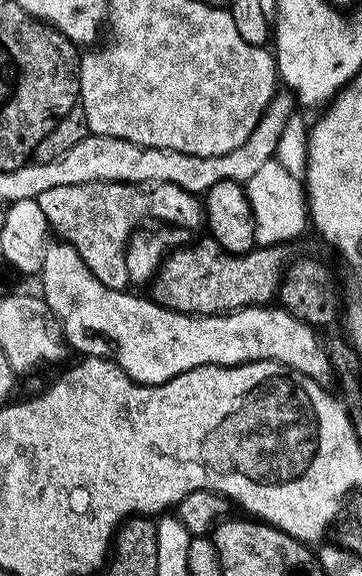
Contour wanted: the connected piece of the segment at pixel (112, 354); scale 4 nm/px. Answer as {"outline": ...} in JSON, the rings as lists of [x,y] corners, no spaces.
{"outline":[[[63,242],[49,243],[44,251],[38,279],[44,287],[42,298],[59,320],[67,347],[77,348],[84,356],[101,356],[103,360],[113,360],[131,380],[140,384],[164,384],[178,374],[186,374],[186,370],[194,370],[207,364],[231,366],[249,364],[255,360],[273,360],[285,364],[298,370],[298,374],[306,374],[306,378],[310,378],[315,384],[328,386],[334,380],[332,363],[317,329],[294,318],[294,314],[279,306],[239,308],[237,312],[225,312],[218,316],[194,316],[186,312],[174,312],[163,308],[152,298],[146,300],[142,296],[135,296],[132,290],[102,286],[102,282],[98,282],[98,278],[94,278],[94,274],[90,274],[90,270],[82,262],[78,250]]]}

